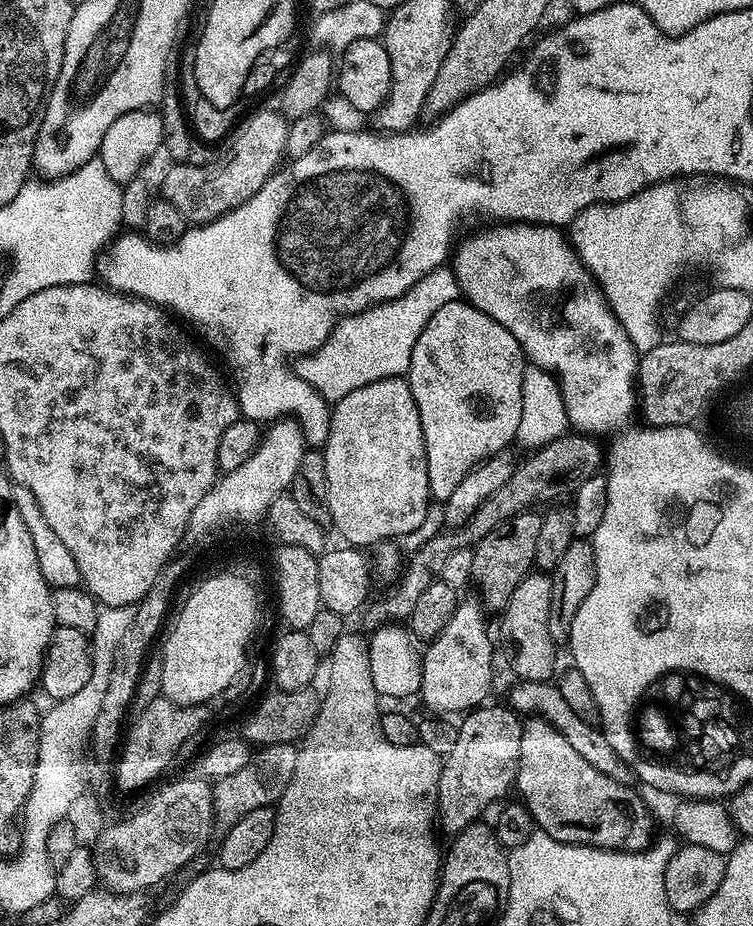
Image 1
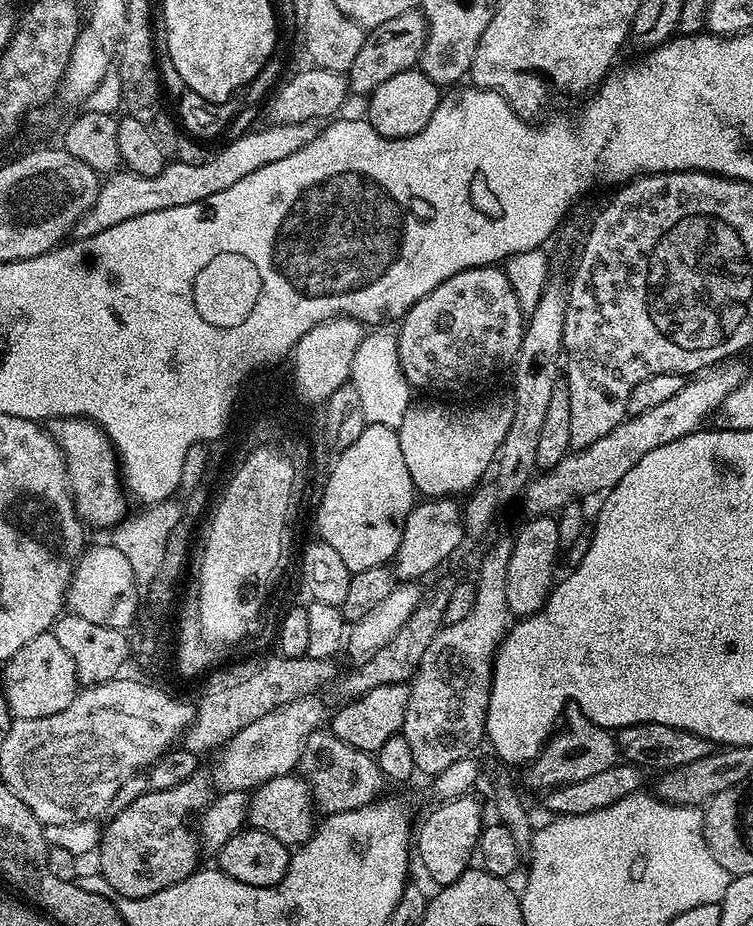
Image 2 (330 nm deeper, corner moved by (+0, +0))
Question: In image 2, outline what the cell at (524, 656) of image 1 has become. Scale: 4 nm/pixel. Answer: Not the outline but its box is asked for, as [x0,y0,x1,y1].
[506,514,560,617]

